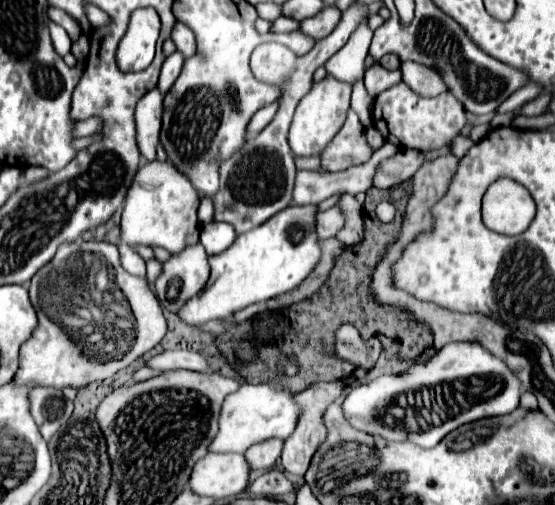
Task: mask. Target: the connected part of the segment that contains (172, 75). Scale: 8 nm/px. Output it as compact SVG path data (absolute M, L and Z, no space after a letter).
M174 52L172 56L168 56L164 60L162 70L160 70L160 78L158 78L158 90L162 94L166 94L172 88L174 80L178 78L178 74L182 70L182 64L184 64L184 56L180 52Z

